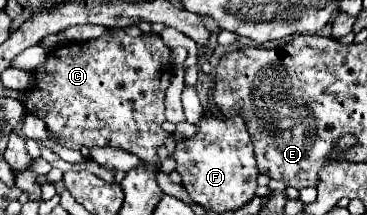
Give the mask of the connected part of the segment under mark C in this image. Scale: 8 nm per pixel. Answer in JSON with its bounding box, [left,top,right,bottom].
[23,25,173,165]

